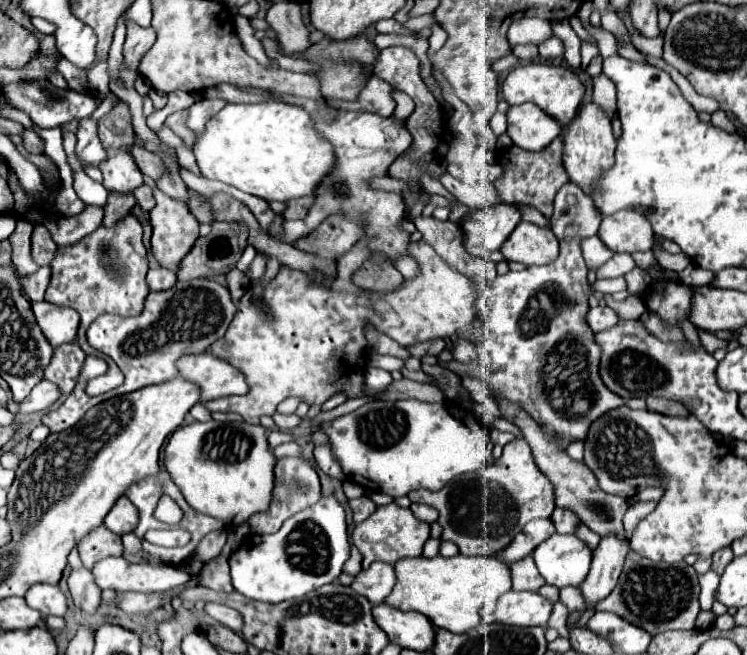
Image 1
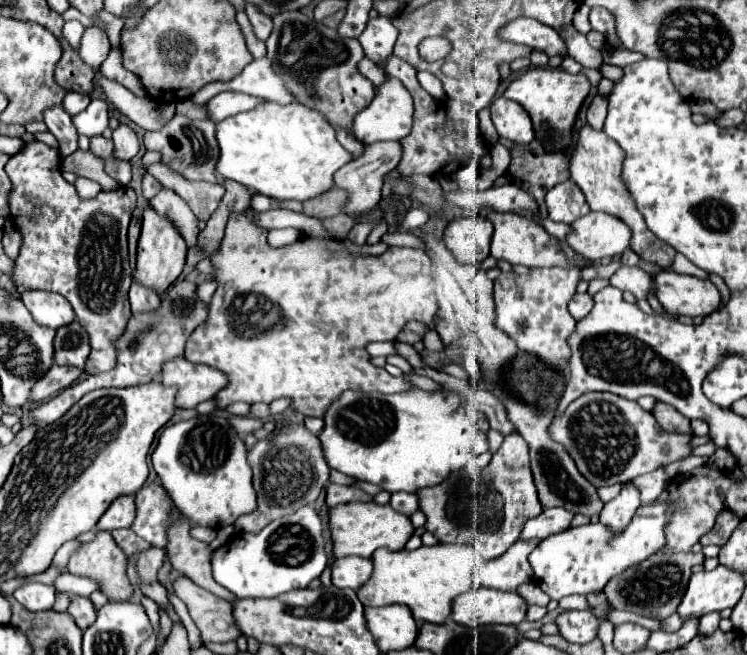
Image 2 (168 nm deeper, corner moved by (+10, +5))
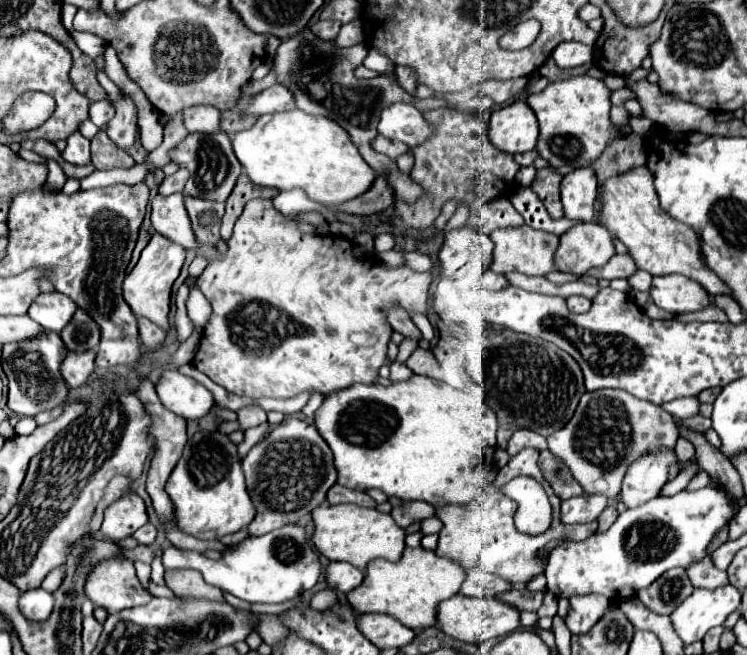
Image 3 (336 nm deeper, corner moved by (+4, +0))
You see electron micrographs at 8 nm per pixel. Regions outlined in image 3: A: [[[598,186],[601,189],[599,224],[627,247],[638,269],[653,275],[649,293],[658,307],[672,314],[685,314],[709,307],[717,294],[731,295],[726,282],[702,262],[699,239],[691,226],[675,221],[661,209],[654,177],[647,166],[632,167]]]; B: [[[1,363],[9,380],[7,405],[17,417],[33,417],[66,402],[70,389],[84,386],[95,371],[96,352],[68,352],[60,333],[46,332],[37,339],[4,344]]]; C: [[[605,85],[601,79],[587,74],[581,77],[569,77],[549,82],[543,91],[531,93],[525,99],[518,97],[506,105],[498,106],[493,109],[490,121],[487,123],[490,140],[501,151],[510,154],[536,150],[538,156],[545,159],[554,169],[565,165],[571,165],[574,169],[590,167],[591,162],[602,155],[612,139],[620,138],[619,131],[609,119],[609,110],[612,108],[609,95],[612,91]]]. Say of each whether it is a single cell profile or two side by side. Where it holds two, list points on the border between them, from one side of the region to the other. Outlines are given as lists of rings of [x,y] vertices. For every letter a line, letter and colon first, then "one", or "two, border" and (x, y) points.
A: two, border (653, 276), (672, 273), (683, 274), (695, 280), (712, 297)
B: two, border (68, 352), (60, 364), (59, 371), (69, 389)
C: two, border (524, 99), (524, 102), (534, 113), (537, 122), (538, 132), (534, 146), (535, 149)

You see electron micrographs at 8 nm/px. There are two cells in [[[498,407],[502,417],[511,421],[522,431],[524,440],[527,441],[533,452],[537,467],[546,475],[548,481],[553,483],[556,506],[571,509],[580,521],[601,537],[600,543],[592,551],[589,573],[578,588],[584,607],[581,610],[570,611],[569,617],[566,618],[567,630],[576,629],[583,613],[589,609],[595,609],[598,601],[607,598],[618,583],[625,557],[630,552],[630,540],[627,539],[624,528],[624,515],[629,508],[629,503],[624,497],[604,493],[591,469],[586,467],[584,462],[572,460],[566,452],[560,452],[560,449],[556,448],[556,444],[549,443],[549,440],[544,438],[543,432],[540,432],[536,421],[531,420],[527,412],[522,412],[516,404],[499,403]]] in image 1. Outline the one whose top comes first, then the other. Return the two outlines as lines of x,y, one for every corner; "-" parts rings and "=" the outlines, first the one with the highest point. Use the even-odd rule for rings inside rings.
499,403
498,407
502,417
511,421
522,431
524,440
527,441
531,452
533,452
534,461
548,481
551,481
555,489
556,506
571,509
576,513
579,520
582,521
591,531
594,531
599,537
617,536
620,540
627,539
624,528
624,515
629,508
629,503
624,497
604,493
595,474
584,462
576,462
569,457
566,452
560,452
556,444
549,443
544,438
543,432
536,421
531,420
527,412
522,412
516,404
=
617,536
601,538
598,546
592,551
589,573
578,588
584,607
569,612
569,617
566,618
567,630
578,628
583,613
595,609
598,601
603,601
613,592
628,552
629,539
620,540

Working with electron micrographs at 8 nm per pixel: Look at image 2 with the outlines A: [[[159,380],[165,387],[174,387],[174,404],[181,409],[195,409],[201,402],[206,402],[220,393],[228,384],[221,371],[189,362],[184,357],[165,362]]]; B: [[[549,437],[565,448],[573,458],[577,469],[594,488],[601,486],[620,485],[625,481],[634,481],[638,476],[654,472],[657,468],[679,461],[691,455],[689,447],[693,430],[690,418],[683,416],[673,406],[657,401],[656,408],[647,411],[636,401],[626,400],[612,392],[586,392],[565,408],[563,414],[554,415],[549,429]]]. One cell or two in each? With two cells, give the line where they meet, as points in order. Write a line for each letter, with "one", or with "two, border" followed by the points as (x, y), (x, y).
A: one
B: two, border (652, 411), (652, 415), (658, 424), (665, 430), (684, 433), (690, 437)

